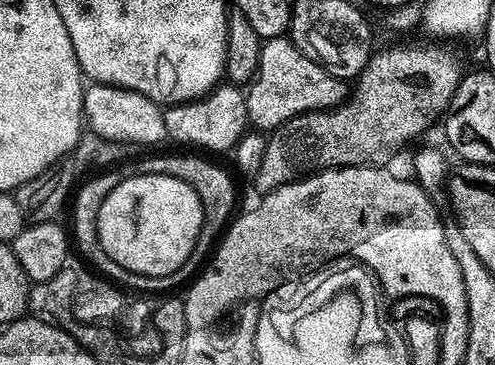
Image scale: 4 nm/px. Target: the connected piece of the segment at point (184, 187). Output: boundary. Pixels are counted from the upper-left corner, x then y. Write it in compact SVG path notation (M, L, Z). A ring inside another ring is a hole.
M135 173L101 204L98 242L116 264L144 276L167 278L191 258L200 236L202 215L203 202L188 184L172 175Z

